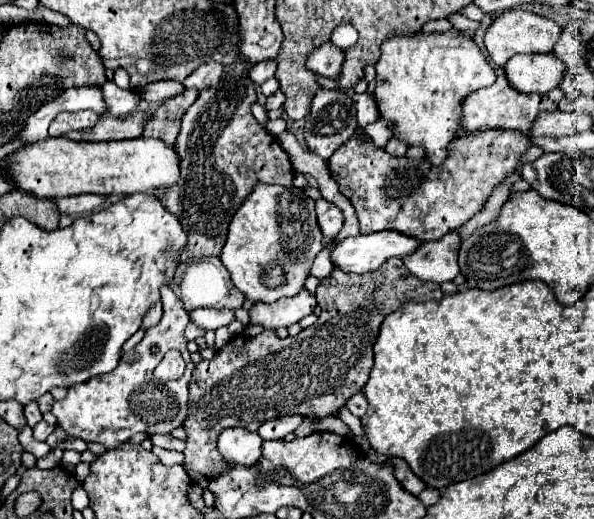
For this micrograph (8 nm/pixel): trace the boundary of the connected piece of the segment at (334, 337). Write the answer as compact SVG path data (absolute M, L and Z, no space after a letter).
M393 258L385 262L385 268L379 268L377 272L369 274L347 274L341 272L341 268L333 268L331 276L321 280L315 298L321 306L321 316L311 328L301 330L295 338L279 340L275 332L261 332L255 338L243 334L233 336L229 346L217 350L217 356L213 360L201 360L195 366L189 384L189 414L183 422L183 428L187 432L187 446L183 450L185 470L195 470L207 478L231 470L229 464L217 452L217 438L219 432L223 432L225 428L241 426L249 432L257 432L263 422L287 414L315 418L333 416L353 394L361 392L361 388L365 386L373 366L373 344L379 336L379 328L385 316L393 314L409 300L441 300L443 292L437 284L425 284L411 276L401 258Z

